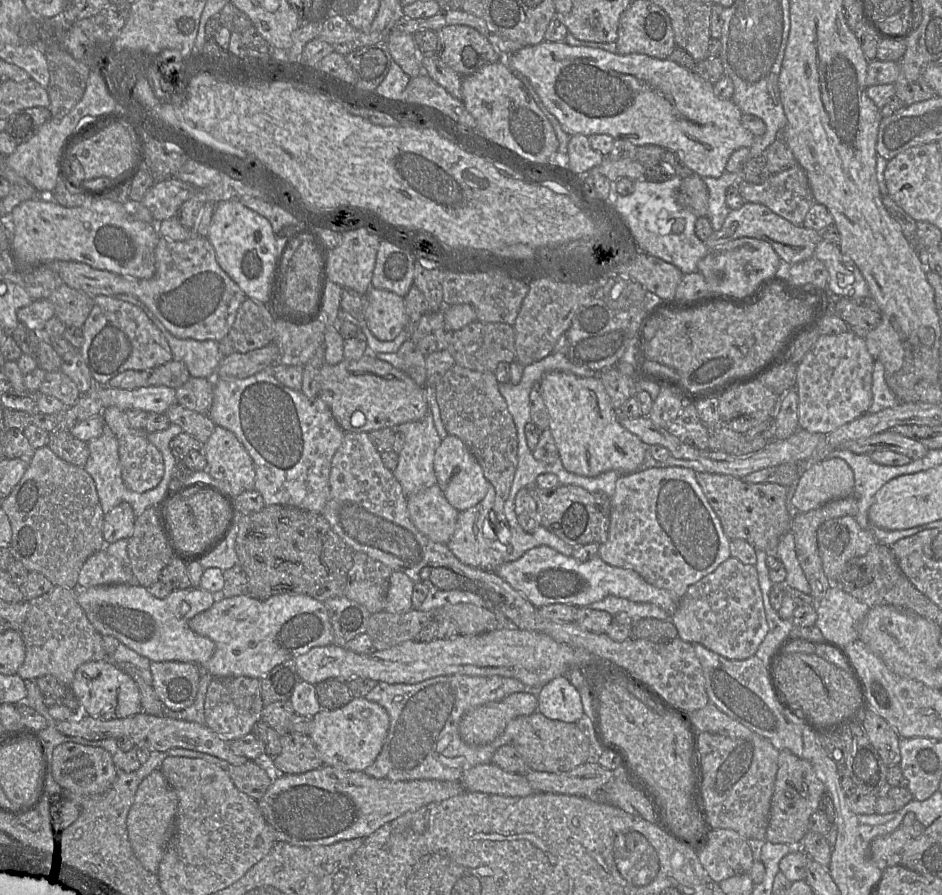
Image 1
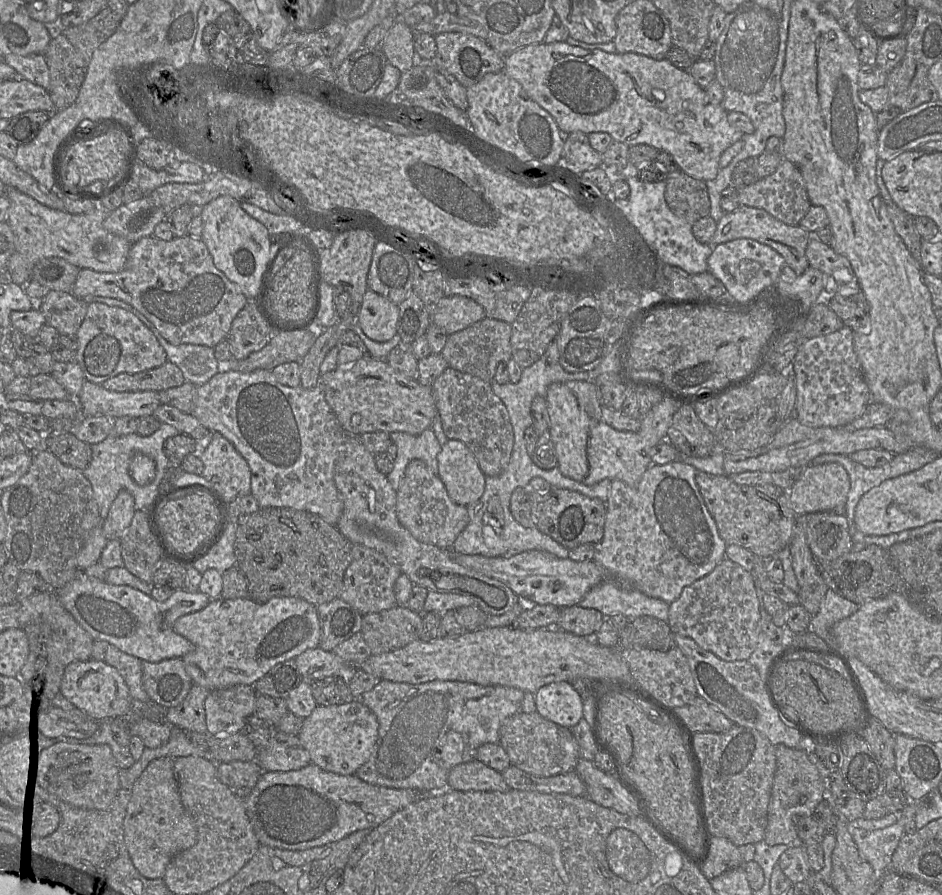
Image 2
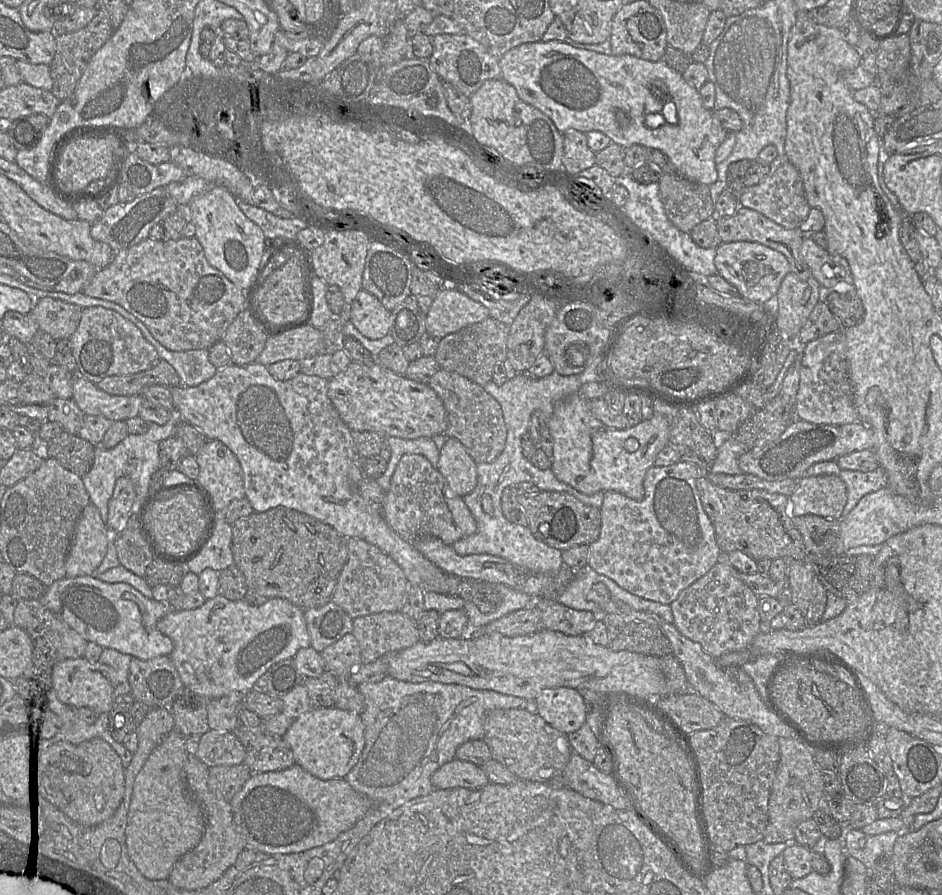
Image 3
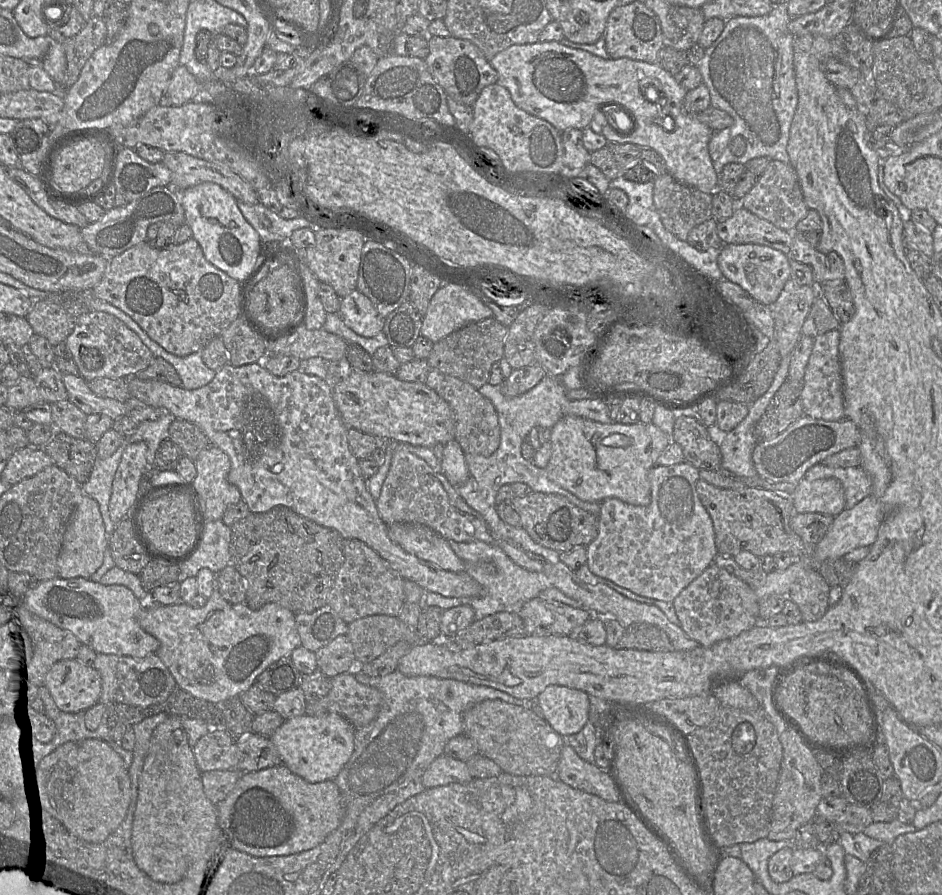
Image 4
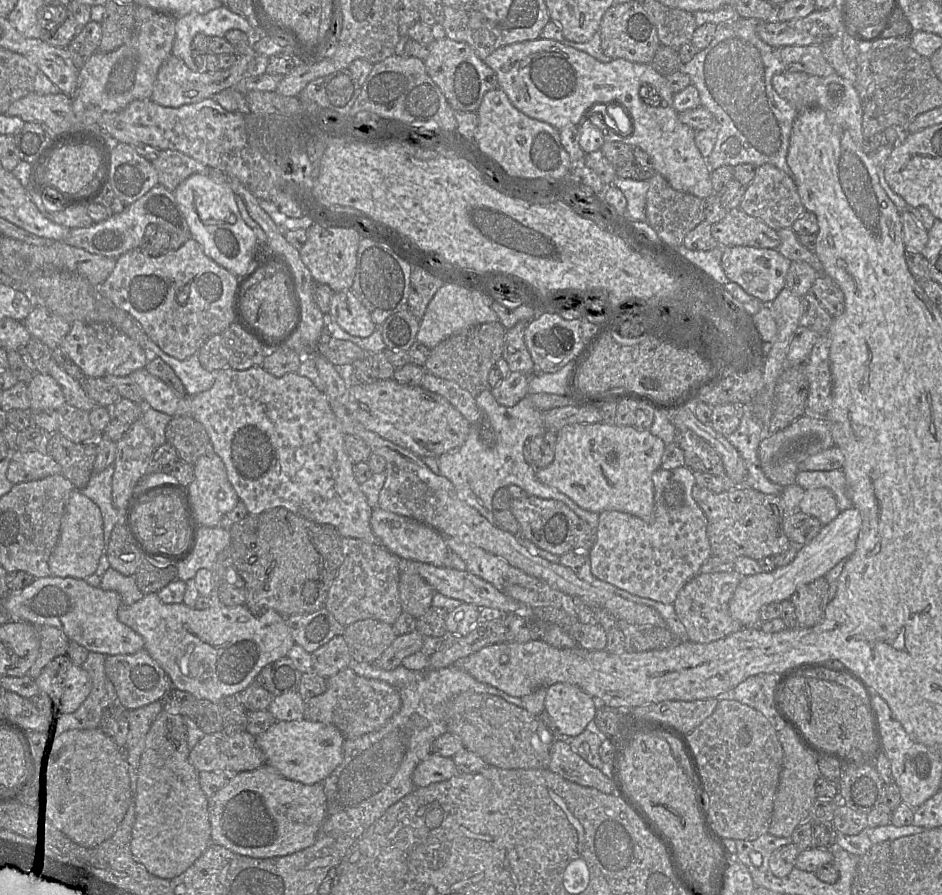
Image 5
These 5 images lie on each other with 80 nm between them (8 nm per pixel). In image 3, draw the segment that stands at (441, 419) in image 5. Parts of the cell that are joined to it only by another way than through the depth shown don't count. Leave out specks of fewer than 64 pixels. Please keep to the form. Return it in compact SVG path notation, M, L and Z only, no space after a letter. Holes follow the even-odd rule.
M352 361L346 370L329 379L327 393L340 418L351 431L369 431L383 437L416 439L432 438L438 434L445 434L447 430L448 420L443 402L428 384L398 375L377 361L372 364Z

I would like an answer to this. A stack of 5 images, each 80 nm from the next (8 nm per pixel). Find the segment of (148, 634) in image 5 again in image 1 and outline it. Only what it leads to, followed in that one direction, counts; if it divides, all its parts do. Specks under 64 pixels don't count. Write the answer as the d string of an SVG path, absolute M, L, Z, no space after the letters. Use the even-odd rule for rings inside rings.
M222 591L214 594L215 602L213 605L189 621L189 627L192 631L208 637L215 643L215 651L211 658L199 665L202 672L211 674L213 678L245 676L261 679L274 667L287 660L294 660L312 648L333 644L334 632L325 603L310 596L278 594L265 601L260 601L247 594L231 598L225 598Z

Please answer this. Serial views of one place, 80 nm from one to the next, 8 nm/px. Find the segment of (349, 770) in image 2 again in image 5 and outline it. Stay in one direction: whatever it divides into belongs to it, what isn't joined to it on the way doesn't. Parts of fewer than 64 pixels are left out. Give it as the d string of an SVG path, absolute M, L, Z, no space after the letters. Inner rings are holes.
M276 721L268 730L256 736L267 763L289 780L305 785L322 784L342 762L345 737L333 725L309 721Z

